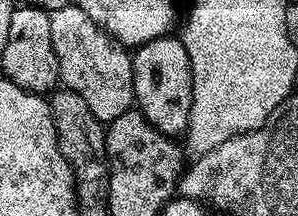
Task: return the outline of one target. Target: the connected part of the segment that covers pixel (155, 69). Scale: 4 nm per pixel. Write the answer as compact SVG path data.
M173 34L160 36L151 42L140 45L132 53L133 57L133 98L136 107L149 122L170 138L177 138L188 129L191 118L191 102L193 101L193 75L191 74L191 58L187 58L187 50L183 42Z

